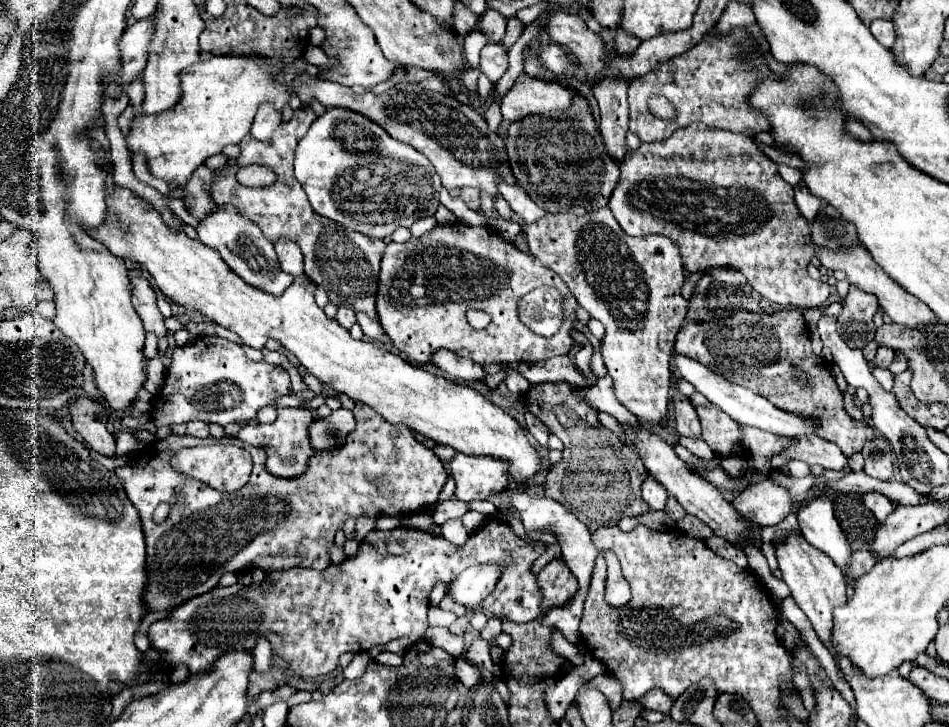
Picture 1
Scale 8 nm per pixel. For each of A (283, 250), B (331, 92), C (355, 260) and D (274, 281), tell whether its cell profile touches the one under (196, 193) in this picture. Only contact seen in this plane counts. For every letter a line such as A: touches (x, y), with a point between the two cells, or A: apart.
A: apart
B: apart
C: touches (210, 188)
D: touches (208, 214)

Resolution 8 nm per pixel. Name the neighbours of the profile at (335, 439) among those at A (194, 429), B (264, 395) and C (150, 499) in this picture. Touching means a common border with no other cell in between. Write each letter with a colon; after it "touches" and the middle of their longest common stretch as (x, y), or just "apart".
A: apart
B: apart
C: touches (345, 436)

